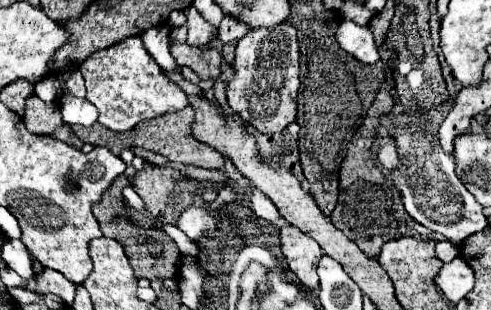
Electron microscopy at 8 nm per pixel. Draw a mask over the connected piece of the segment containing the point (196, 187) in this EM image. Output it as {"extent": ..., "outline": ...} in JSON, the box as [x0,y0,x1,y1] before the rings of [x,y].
{"extent":[126,162,224,228],"outline":[[[146,162],[144,170],[136,172],[132,178],[132,188],[136,190],[136,194],[144,200],[144,208],[142,210],[134,210],[132,206],[126,204],[128,214],[130,214],[130,222],[136,222],[142,228],[162,228],[162,224],[176,224],[178,216],[182,214],[182,210],[186,210],[186,206],[194,204],[194,196],[200,194],[204,202],[214,202],[218,196],[218,190],[224,184],[206,184],[206,182],[196,182],[192,178],[188,178],[184,172],[170,168],[170,166],[154,166],[150,162]]]}

